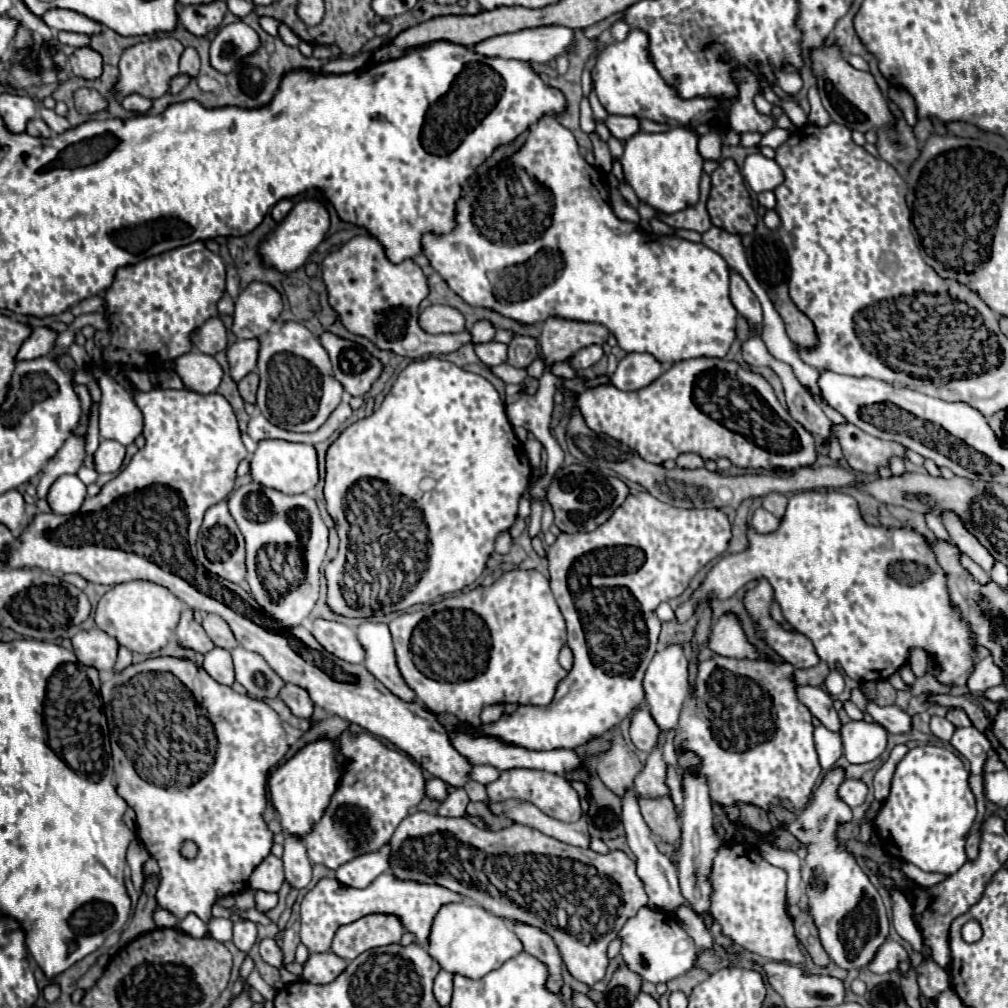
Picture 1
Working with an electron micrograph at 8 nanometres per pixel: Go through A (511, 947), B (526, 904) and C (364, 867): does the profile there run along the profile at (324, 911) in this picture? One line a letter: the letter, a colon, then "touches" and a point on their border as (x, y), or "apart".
A: touches (435, 917)
B: touches (428, 883)
C: touches (360, 887)

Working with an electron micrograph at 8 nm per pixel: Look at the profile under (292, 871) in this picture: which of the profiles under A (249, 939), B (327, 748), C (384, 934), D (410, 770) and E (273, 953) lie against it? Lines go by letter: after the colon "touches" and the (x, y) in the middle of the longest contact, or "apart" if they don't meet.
A: apart
B: touches (294, 837)
C: apart
D: touches (306, 851)
E: apart

